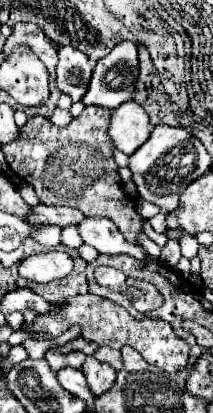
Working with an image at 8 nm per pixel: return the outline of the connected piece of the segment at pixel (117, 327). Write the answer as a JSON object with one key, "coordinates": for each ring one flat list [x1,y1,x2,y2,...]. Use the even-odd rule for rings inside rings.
{"coordinates":[[79,294,79,296,71,296,65,298,57,310,47,312,47,314,37,314,35,322,29,330,31,336,35,334,47,334,51,340,55,340,57,336,61,336,63,332,67,332,71,326,79,324,81,326,81,338,95,342,97,346,111,346,111,348,123,348,123,346,131,346,135,348,143,360,151,366,157,366,165,372,179,372,187,366,187,356,189,356,189,346,187,342,179,340,173,334,173,328,169,322,165,320,157,320,157,318,133,318,125,308,113,304,111,300,105,300,101,296,95,294]]}

